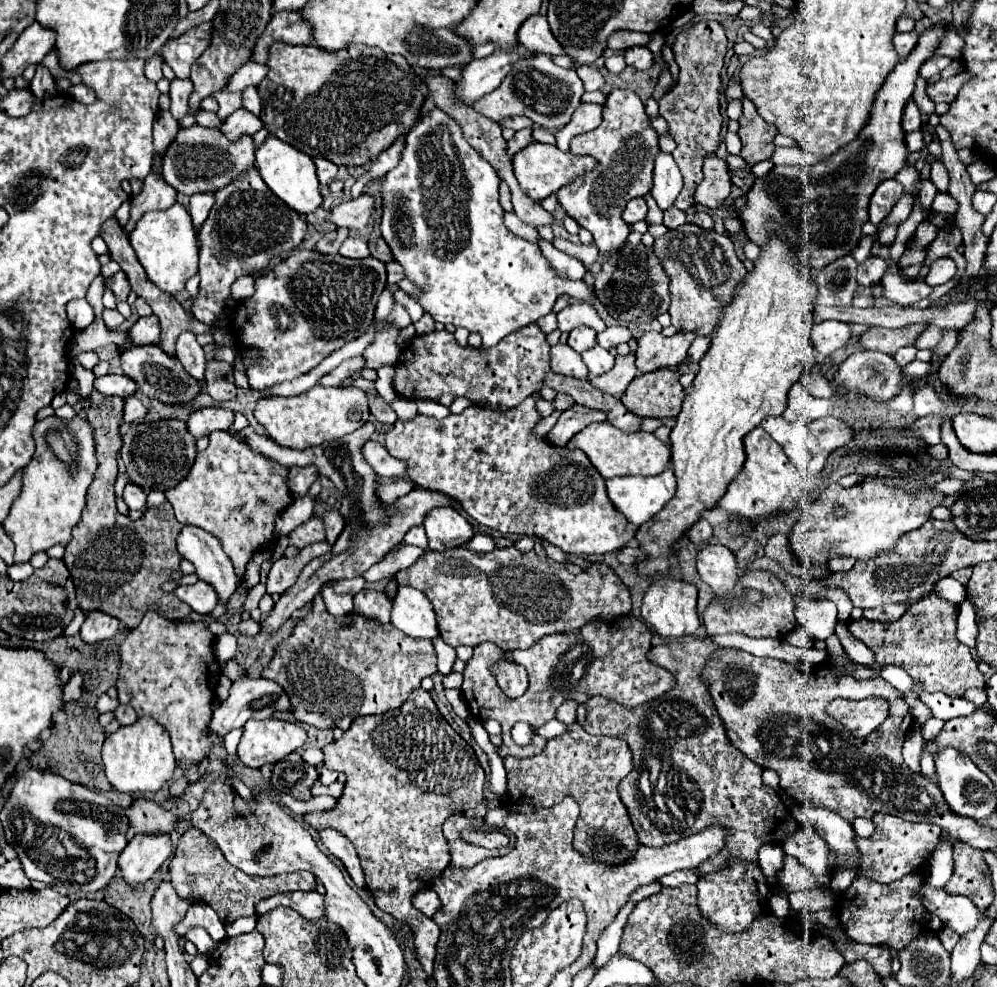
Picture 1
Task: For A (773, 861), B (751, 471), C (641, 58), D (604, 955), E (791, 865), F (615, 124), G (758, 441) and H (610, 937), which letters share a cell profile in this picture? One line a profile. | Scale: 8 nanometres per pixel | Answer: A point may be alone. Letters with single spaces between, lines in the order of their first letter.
A
B G
C
D H
E
F

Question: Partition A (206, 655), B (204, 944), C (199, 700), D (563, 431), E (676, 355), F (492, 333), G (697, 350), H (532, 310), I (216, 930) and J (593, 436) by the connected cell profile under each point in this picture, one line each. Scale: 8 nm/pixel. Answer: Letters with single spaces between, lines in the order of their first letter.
A C
B
D
E
F H
G
I
J

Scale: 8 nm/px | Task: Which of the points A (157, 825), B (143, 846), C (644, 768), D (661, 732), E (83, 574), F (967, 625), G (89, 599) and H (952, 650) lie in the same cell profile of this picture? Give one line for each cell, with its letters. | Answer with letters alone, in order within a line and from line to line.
A
B
C D
E G
F
H

